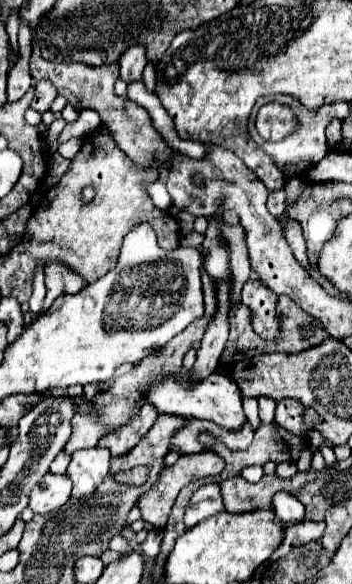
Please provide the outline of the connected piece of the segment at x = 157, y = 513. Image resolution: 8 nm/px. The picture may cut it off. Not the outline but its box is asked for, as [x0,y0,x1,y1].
[137,450,225,528]

